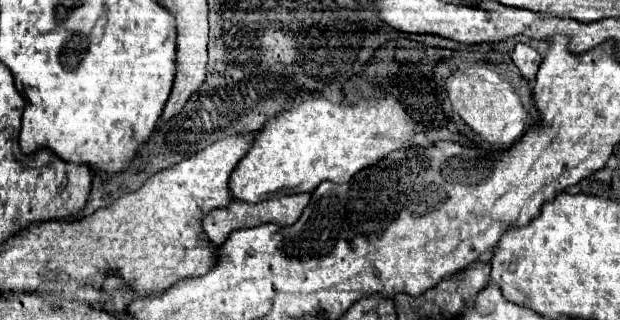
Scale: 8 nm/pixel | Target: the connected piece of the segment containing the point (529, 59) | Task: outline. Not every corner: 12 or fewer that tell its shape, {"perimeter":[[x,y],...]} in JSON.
{"perimeter":[[518,44],[512,60],[526,80],[534,80],[542,56]]}

